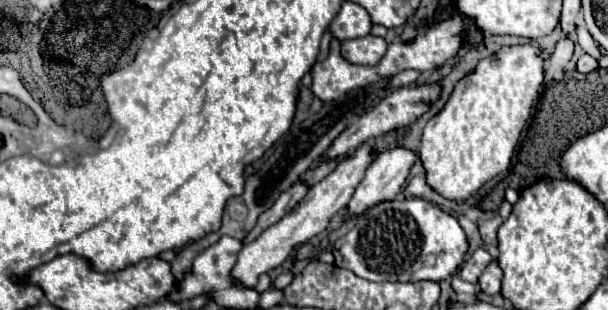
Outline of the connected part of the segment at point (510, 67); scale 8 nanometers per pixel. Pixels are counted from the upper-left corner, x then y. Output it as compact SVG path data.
M504 45L492 57L480 59L474 71L454 85L442 111L426 123L418 151L434 191L462 201L510 167L518 137L540 95L544 61L546 53L540 47Z

